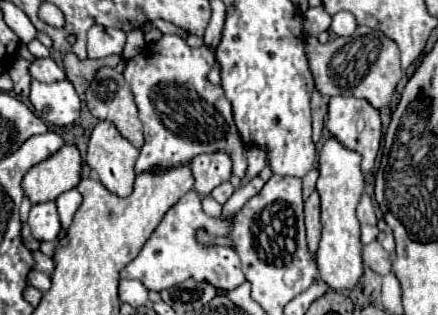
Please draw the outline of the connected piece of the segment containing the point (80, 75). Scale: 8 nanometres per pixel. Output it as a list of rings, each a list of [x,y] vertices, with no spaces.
[[[67,52],[65,58],[63,58],[65,72],[67,72],[67,80],[73,82],[75,90],[77,90],[77,94],[81,98],[85,96],[85,90],[93,82],[97,70],[103,68],[103,66],[115,68],[117,62],[119,62],[119,56],[107,56],[107,58],[101,58],[101,60],[85,60],[85,62],[81,62],[73,52]]]

